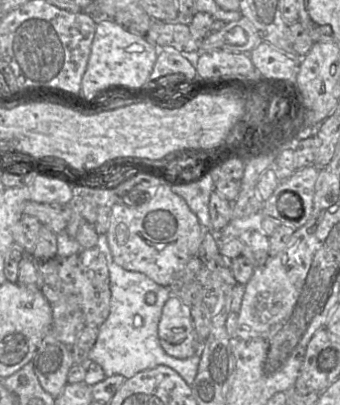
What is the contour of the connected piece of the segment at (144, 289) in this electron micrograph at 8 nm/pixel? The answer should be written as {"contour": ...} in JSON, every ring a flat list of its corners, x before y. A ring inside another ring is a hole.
{"contour":[[100,234,97,247,105,256,110,276,110,313,98,328,98,335,88,359,99,364,106,376,119,374,126,379,140,371,165,365,175,370,189,385,198,372,200,354,178,359,168,355,160,345,158,324,162,309,171,297,168,287,160,286,143,273,128,271,117,265,108,245,107,236]]}

